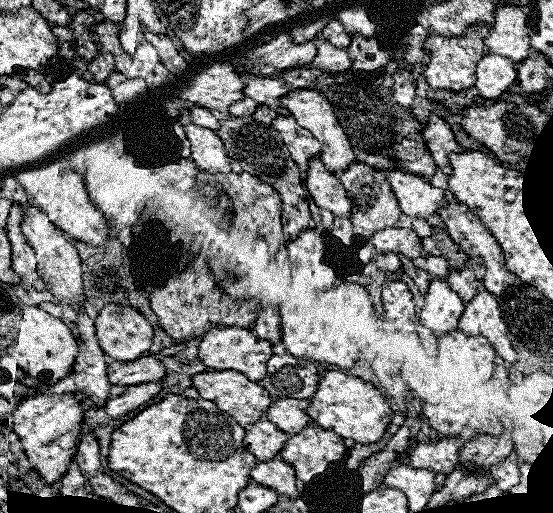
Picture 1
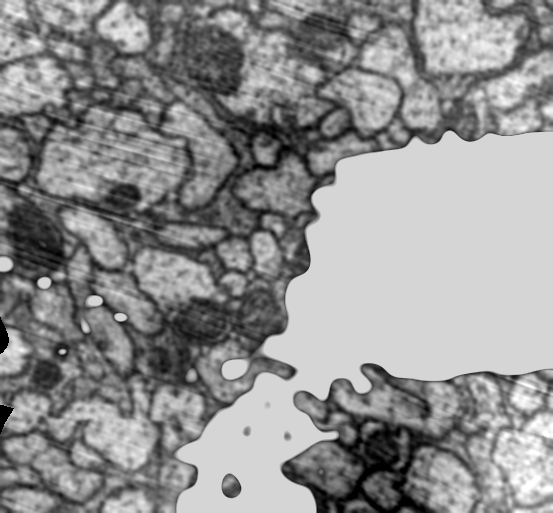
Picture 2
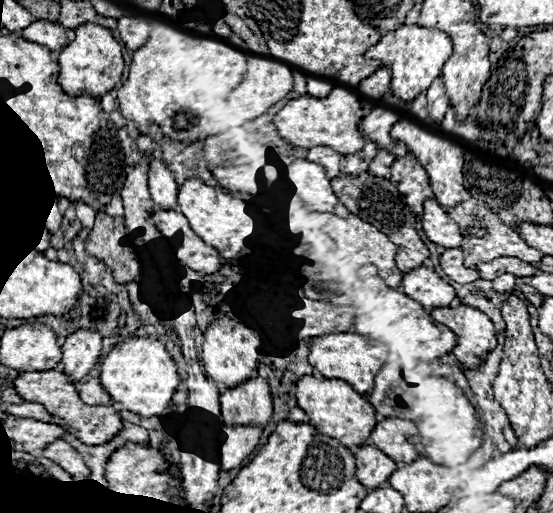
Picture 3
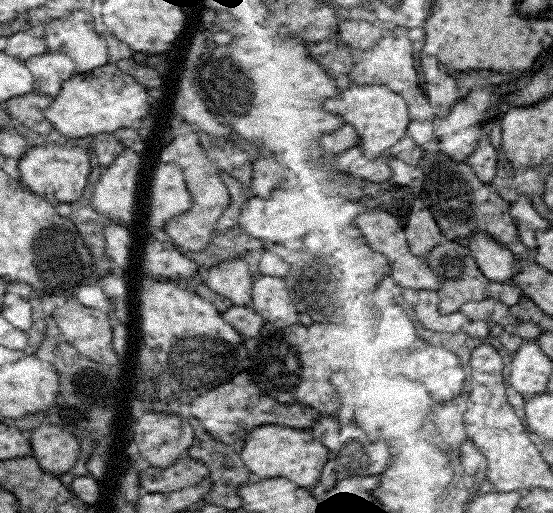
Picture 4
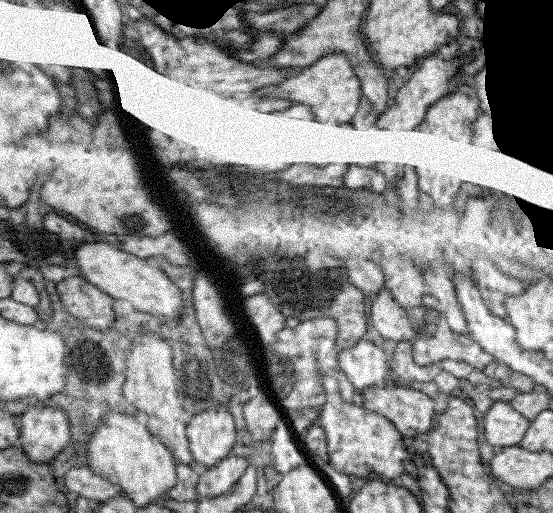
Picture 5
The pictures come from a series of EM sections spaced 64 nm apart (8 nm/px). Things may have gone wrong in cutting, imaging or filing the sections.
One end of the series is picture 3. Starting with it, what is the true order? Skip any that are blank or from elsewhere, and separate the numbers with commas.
3, 2, 1, 4, 5

